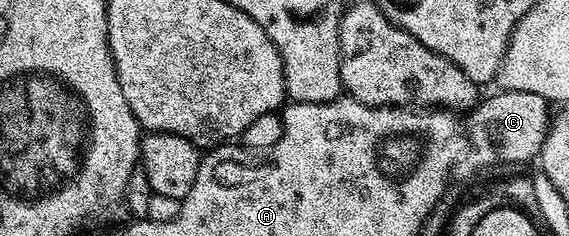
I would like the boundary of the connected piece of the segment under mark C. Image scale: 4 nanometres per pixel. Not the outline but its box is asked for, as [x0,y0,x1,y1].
[467,89,551,165]

